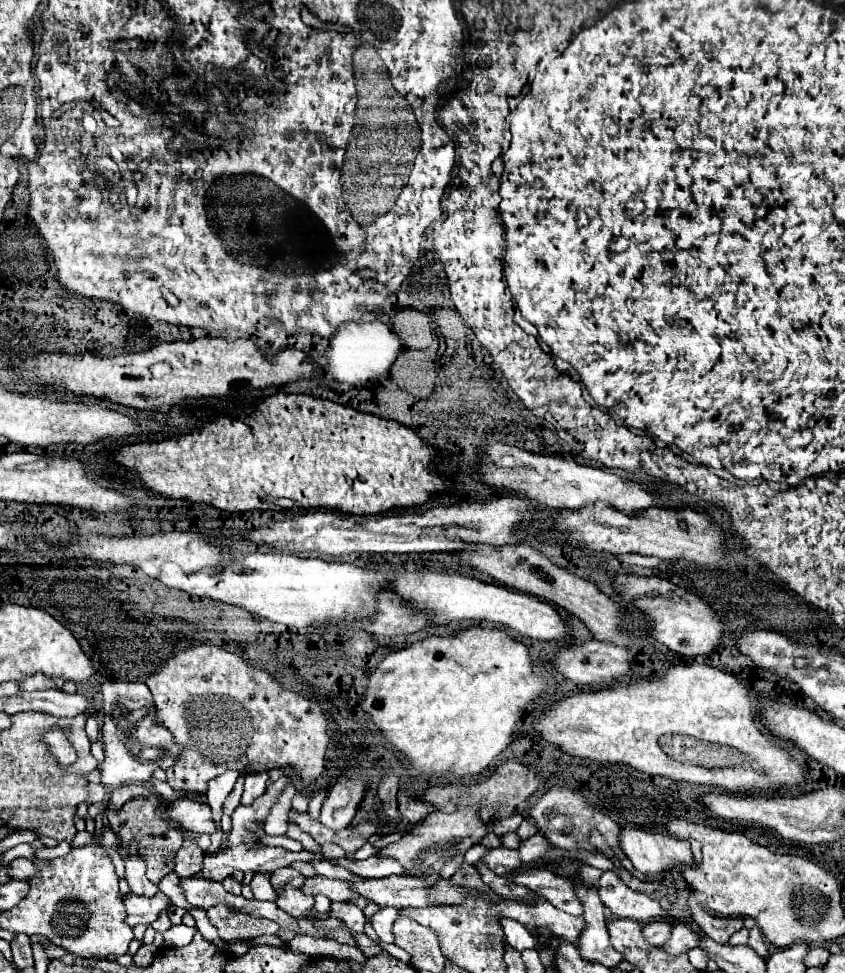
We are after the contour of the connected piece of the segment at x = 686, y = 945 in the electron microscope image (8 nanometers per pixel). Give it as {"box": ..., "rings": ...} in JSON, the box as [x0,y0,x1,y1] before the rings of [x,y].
{"box":[663,923,699,955],"rings":[[[679,923],[673,927],[671,939],[663,945],[665,953],[669,955],[681,955],[687,953],[689,949],[697,947],[699,943],[699,933],[697,933],[697,925],[695,923]]]}

